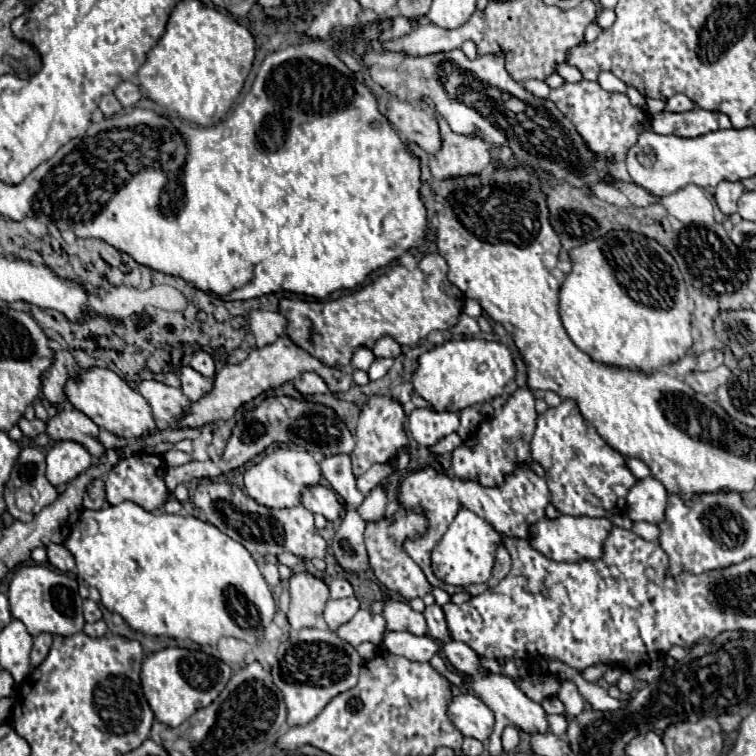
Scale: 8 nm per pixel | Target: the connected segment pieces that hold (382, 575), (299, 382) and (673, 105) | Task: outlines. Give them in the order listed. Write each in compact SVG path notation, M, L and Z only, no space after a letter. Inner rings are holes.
M397 512L393 522L387 520L379 520L375 524L367 524L365 530L365 546L367 546L367 554L371 560L371 570L375 572L377 580L381 584L385 584L389 590L401 594L405 600L411 600L415 596L423 598L427 592L431 592L431 584L427 582L425 574L421 572L421 568L405 554L403 550L403 540L405 538L417 538L425 532L427 528L427 520L421 514L415 512Z
M303 372L299 378L295 378L295 388L301 394L321 394L321 392L329 392L327 384L323 382L323 378L319 378L319 374L315 372Z
M675 94L673 98L667 100L669 112L687 112L687 110L693 110L693 108L697 108L697 104L691 102L691 98L687 98L685 94Z

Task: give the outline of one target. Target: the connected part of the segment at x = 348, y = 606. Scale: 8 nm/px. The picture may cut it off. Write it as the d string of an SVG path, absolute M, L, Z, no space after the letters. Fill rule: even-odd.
M355 596L341 598L341 600L329 598L325 606L325 622L331 630L337 630L341 624L349 622L357 610L359 610L359 602Z

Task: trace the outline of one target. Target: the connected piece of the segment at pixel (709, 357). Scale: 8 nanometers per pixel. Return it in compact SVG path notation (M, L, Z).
M707 350L697 358L697 370L711 370L723 364L725 350Z

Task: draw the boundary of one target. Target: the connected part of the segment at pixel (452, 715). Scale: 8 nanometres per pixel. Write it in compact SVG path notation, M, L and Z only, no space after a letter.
M467 692L451 698L447 716L463 736L485 740L493 730L493 712L477 696Z

